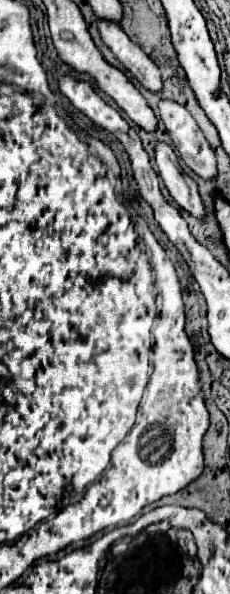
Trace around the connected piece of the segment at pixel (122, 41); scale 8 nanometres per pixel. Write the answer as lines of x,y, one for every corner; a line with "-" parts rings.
99,17
97,29
103,43
113,51
113,55
125,65
125,69
149,91
161,91
161,73
159,67
145,55
145,51
135,45
119,23

